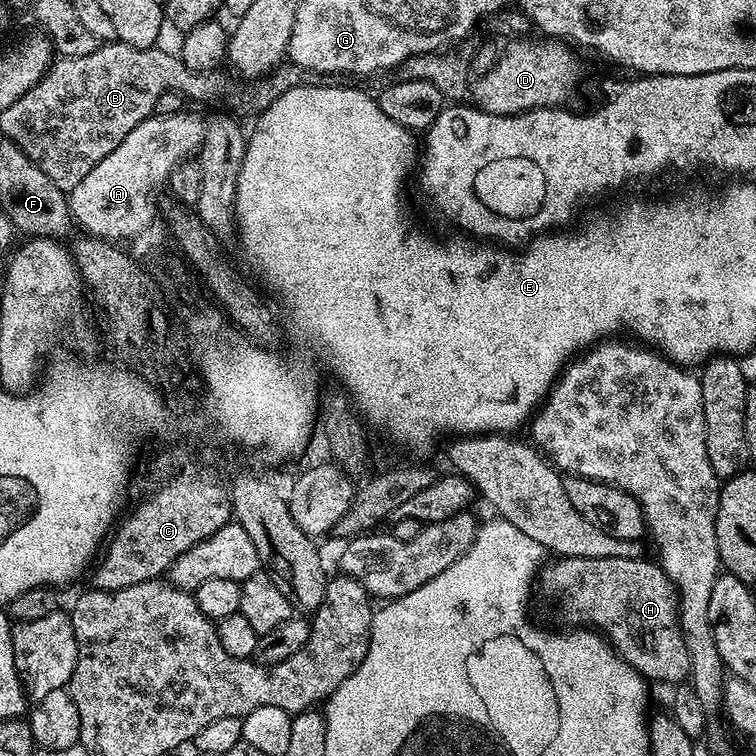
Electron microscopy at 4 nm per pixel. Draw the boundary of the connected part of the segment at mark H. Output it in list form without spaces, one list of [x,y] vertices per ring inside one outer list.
[[[561,556],[545,563],[538,573],[538,592],[569,620],[572,626],[591,625],[603,634],[627,664],[633,664],[649,681],[665,680],[675,685],[691,673],[690,654],[680,629],[680,601],[672,579],[648,558],[574,558]]]

